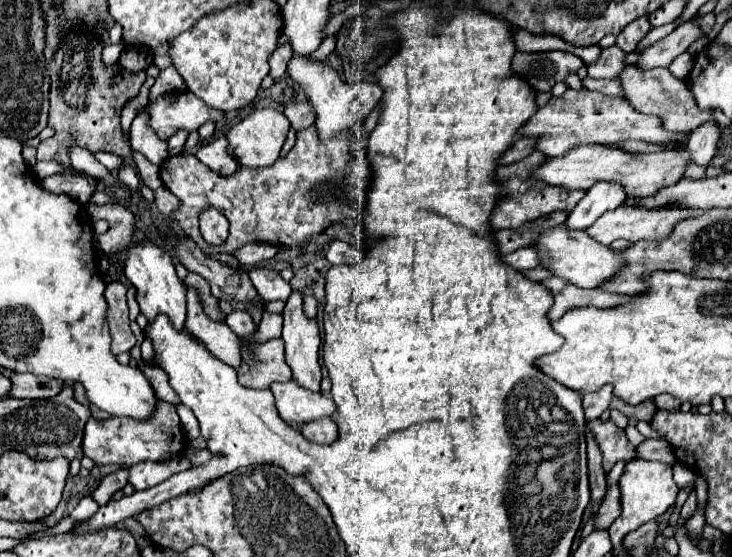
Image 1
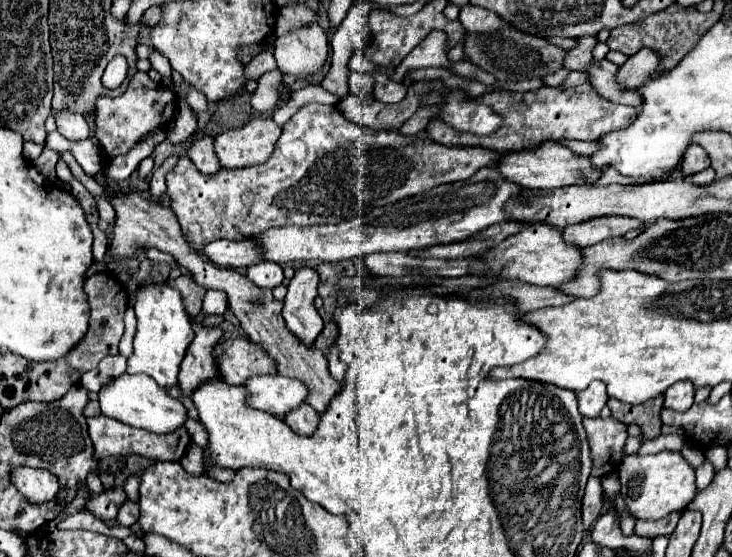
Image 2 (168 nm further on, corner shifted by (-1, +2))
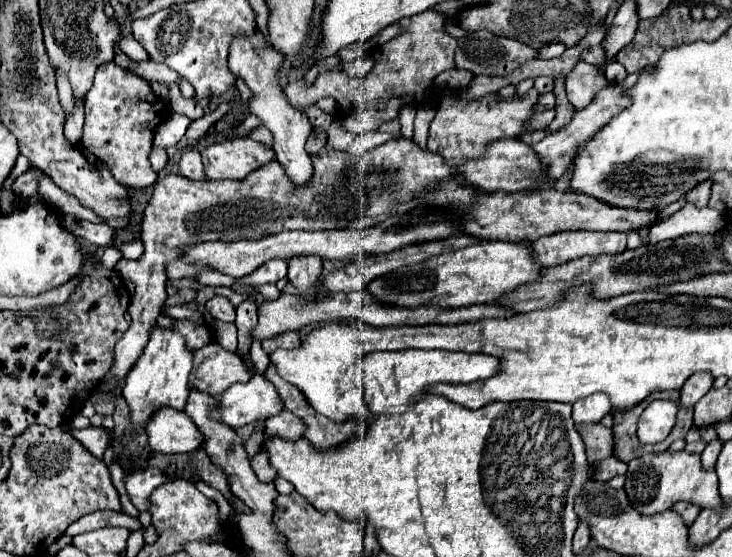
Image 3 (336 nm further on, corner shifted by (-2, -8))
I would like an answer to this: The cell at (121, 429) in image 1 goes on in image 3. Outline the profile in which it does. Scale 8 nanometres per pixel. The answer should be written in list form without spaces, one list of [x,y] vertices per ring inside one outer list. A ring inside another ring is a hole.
[[[69,428],[67,430],[73,438],[77,438],[79,444],[83,444],[95,458],[103,458],[103,452],[109,448],[111,444],[111,438],[107,436],[107,432],[103,428],[83,428],[83,430],[75,430],[75,428]]]

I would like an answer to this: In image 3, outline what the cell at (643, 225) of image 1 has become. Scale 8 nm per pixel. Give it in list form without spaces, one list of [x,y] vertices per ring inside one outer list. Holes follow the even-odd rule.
[[[559,232],[529,242],[539,266],[557,266],[581,256],[621,254],[627,248],[627,234],[619,232]]]

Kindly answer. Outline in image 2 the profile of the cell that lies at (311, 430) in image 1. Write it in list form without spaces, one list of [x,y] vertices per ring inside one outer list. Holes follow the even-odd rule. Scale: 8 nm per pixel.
[[[302,404],[300,408],[288,412],[284,420],[286,420],[286,424],[290,424],[290,428],[296,434],[312,436],[316,432],[316,428],[318,428],[320,416],[318,416],[318,412],[314,412],[314,408],[310,408],[310,404]]]

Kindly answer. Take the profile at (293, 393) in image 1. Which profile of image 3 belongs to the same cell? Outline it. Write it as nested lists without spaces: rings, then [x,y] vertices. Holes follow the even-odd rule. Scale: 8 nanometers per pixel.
[[[255,374],[247,384],[233,384],[221,394],[221,398],[215,398],[211,420],[239,428],[263,422],[281,410],[283,402],[279,400],[275,386],[267,378]]]

